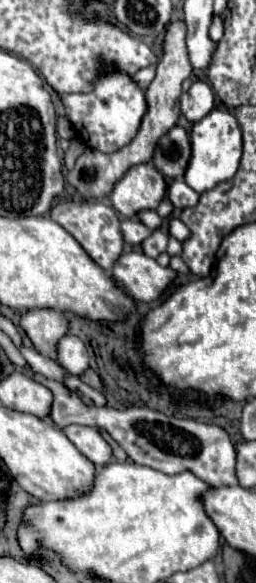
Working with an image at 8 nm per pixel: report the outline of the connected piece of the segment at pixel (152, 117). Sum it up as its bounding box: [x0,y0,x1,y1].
[67,21,193,199]

